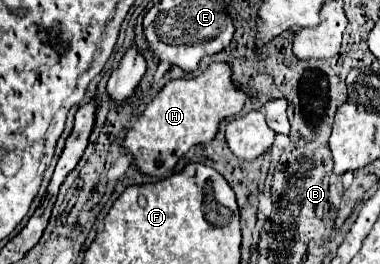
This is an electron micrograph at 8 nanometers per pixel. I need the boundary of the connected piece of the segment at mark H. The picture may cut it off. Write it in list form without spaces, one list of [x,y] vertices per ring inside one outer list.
[[[221,62],[211,64],[195,78],[171,80],[127,130],[125,140],[121,142],[123,152],[133,158],[133,164],[141,174],[165,178],[167,172],[173,170],[173,154],[181,158],[191,146],[211,142],[217,134],[219,122],[239,114],[245,100],[247,94],[233,86],[229,66]]]

